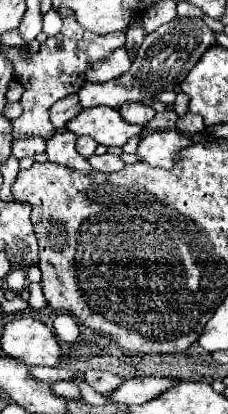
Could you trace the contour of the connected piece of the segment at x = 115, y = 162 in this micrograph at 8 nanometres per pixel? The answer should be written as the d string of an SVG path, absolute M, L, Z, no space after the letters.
M110 153L92 155L92 157L88 157L88 161L96 171L102 171L102 173L116 173L124 167L124 161L118 155L110 155Z

